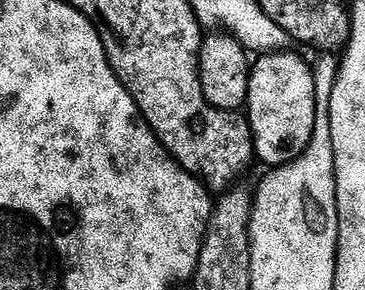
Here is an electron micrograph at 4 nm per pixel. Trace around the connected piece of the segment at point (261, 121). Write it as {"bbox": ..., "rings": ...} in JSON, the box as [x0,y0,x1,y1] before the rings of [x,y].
{"bbox":[247,50,315,169],"rings":[[[293,50],[258,55],[249,69],[247,119],[253,132],[253,150],[258,161],[262,160],[263,163],[269,164],[265,166],[274,169],[298,160],[307,150],[311,134],[315,134],[315,78],[310,61],[296,56]]]}

